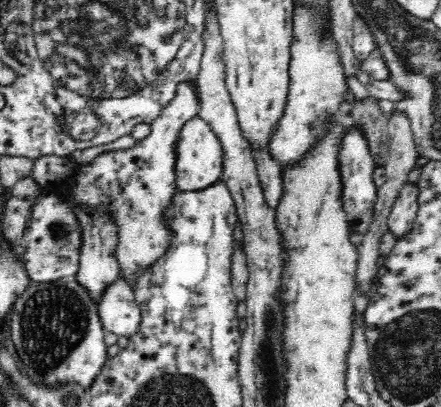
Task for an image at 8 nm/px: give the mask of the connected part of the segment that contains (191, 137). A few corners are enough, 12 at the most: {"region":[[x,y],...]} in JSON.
{"region":[[199,115],[174,144],[178,190],[221,179],[222,145]]}

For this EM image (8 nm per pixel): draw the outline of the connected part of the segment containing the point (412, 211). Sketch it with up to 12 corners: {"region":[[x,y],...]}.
{"region":[[418,184],[399,191],[387,221],[398,239],[416,221]]}

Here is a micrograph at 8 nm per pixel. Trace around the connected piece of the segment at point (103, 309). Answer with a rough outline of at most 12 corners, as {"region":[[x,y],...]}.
{"region":[[122,275],[100,294],[106,333],[128,337],[141,311]]}

